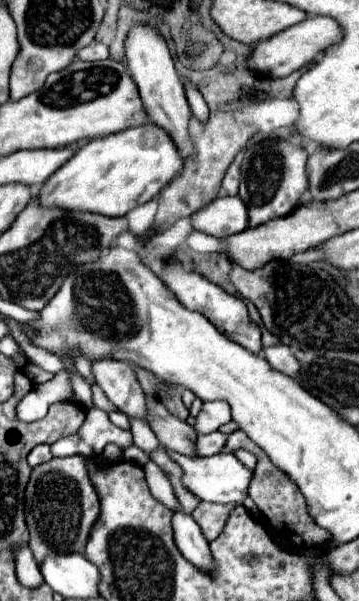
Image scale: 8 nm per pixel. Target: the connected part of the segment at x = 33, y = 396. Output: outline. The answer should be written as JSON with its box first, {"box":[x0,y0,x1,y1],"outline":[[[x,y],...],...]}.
{"box":[17,370,73,422],"outline":[[[67,370],[55,374],[51,382],[37,384],[17,406],[17,418],[23,422],[35,422],[45,418],[47,408],[55,402],[63,402],[67,396],[73,394],[71,376]]]}

